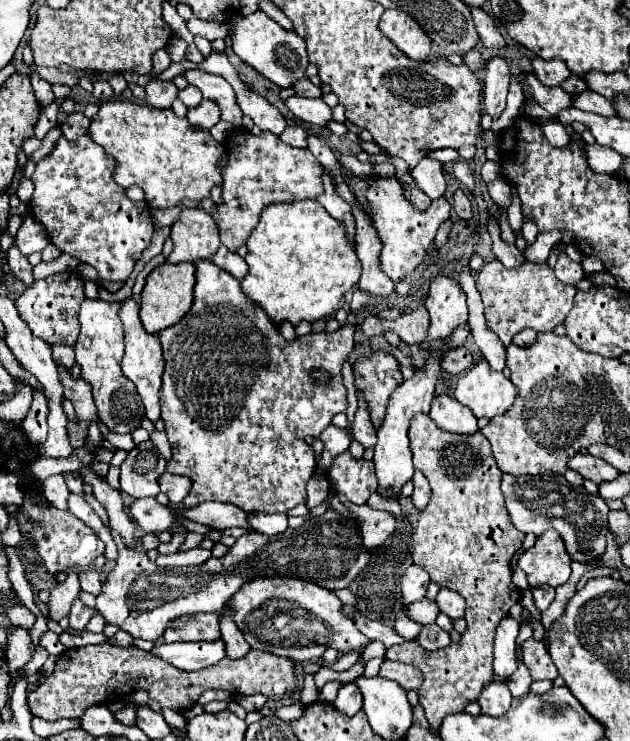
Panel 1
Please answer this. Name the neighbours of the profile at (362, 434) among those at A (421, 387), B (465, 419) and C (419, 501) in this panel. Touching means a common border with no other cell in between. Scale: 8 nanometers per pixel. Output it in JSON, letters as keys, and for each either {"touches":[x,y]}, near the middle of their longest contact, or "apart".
{"A":{"touches":[377,439]},"B":"apart","C":"apart"}

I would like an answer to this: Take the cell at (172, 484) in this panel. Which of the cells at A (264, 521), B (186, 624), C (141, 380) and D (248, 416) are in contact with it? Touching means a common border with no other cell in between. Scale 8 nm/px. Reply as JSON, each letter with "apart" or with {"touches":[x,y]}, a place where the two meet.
{"A":"apart","B":"apart","C":"apart","D":{"touches":[184,475]}}

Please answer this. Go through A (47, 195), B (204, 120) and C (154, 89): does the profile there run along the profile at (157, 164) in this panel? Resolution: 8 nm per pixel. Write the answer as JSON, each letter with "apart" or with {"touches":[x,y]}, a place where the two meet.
{"A":{"touches":[111,156]},"B":{"touches":[194,126]},"C":{"touches":[154,106]}}

